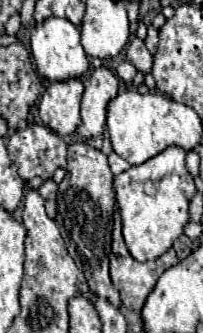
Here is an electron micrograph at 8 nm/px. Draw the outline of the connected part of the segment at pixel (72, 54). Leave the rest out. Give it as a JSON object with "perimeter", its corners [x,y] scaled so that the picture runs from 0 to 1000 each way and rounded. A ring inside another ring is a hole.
{"perimeter":[[[246,51],[217,69],[187,69],[167,81],[167,93],[158,93],[158,171],[177,189],[177,213],[256,249],[394,237],[443,201],[424,153],[394,135],[394,93],[335,57],[296,57],[296,51]]]}

